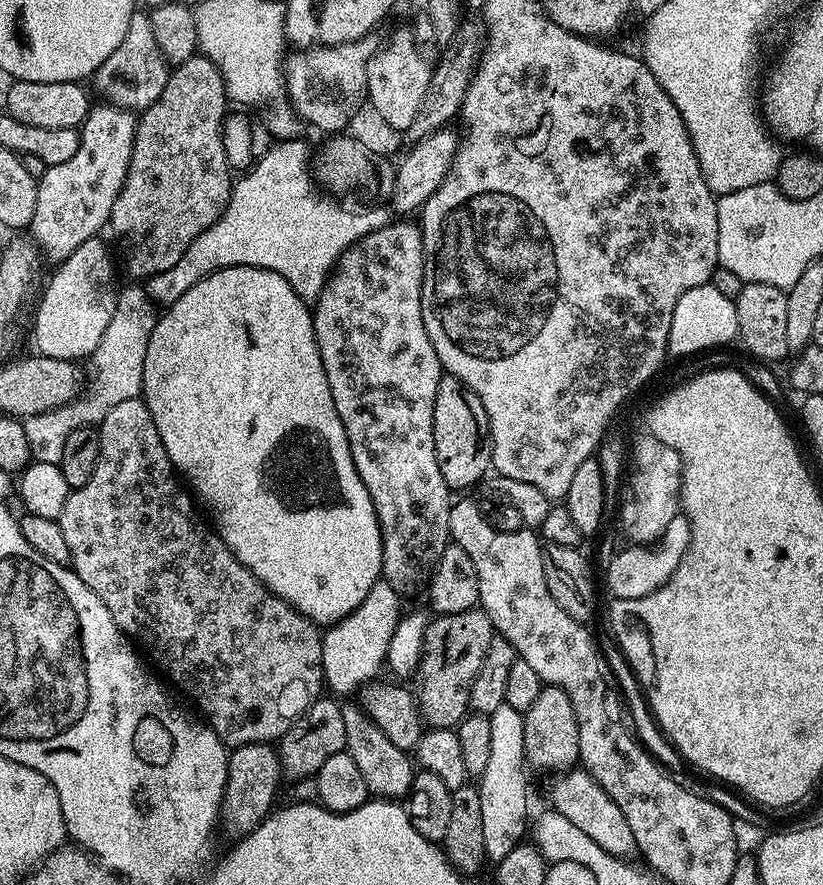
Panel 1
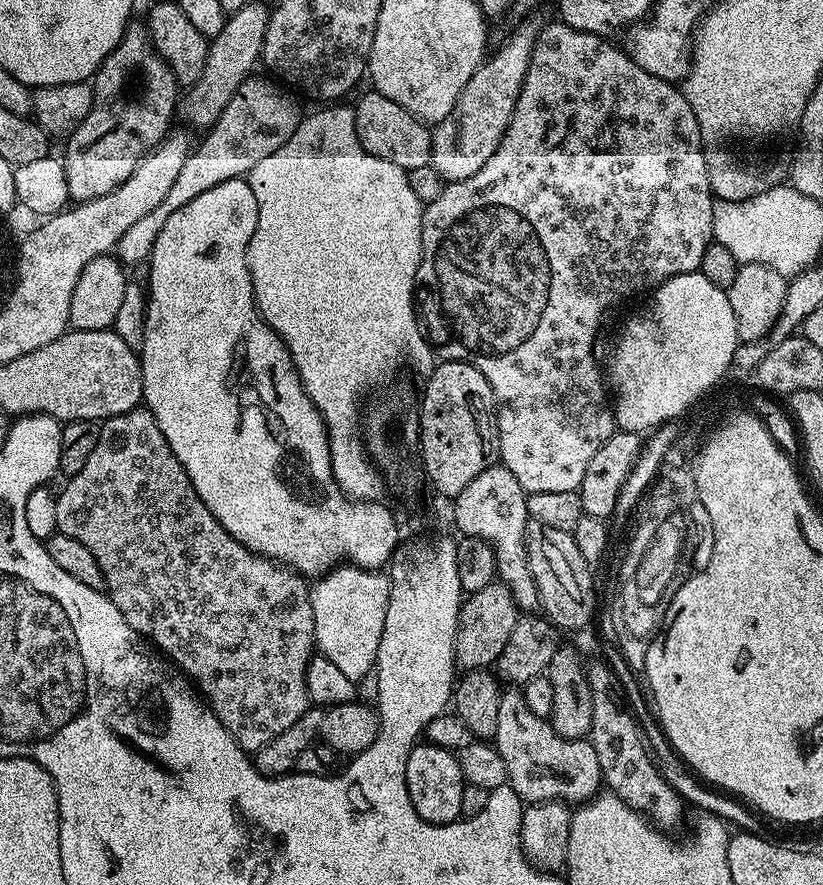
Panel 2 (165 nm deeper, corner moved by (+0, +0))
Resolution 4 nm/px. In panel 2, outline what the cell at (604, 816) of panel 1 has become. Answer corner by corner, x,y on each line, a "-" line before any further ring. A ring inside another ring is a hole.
519,687
501,691
494,746
506,766
507,787
513,788
521,801
528,804
558,800
562,804
579,806
601,791
598,753
591,739
567,740
559,736
548,720
530,714
530,706
526,706
526,698

